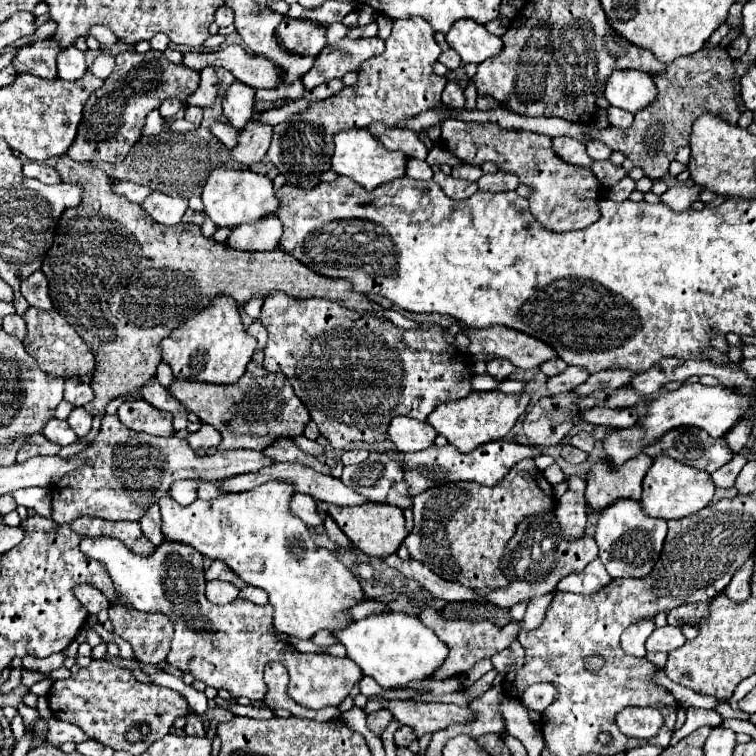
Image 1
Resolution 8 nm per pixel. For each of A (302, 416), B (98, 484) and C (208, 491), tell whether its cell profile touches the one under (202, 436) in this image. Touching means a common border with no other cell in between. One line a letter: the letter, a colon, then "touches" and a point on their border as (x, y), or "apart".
A: touches (216, 430)
B: touches (189, 446)
C: apart

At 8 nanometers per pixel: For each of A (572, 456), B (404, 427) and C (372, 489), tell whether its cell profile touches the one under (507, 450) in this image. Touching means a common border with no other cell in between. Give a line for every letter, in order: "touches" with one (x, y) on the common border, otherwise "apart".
A: apart
B: touches (418, 451)
C: touches (405, 472)

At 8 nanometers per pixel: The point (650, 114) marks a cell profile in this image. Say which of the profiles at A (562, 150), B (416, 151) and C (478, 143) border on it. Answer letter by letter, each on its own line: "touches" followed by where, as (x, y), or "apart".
A: touches (569, 136)
B: touches (408, 129)
C: touches (497, 123)

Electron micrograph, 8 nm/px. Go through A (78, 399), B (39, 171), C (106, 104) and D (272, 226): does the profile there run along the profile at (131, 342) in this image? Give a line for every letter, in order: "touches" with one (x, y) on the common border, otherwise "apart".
A: touches (93, 393)
B: touches (58, 174)
C: touches (78, 160)
D: touches (250, 250)

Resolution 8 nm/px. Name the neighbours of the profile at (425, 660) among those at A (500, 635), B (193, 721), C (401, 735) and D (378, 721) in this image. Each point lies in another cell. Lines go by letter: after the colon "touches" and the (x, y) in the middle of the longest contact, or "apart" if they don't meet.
A: touches (438, 638)
B: apart
C: apart
D: apart

